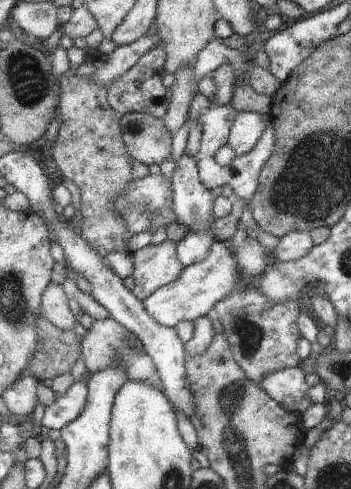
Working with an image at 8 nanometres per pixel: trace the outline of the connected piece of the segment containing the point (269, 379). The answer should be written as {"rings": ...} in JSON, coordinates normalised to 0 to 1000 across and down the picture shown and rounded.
{"rings":[[[829,751],[758,765],[735,789],[821,843],[855,849],[863,828],[883,826],[883,814],[872,810],[880,791],[866,773],[869,767],[849,751]]]}

